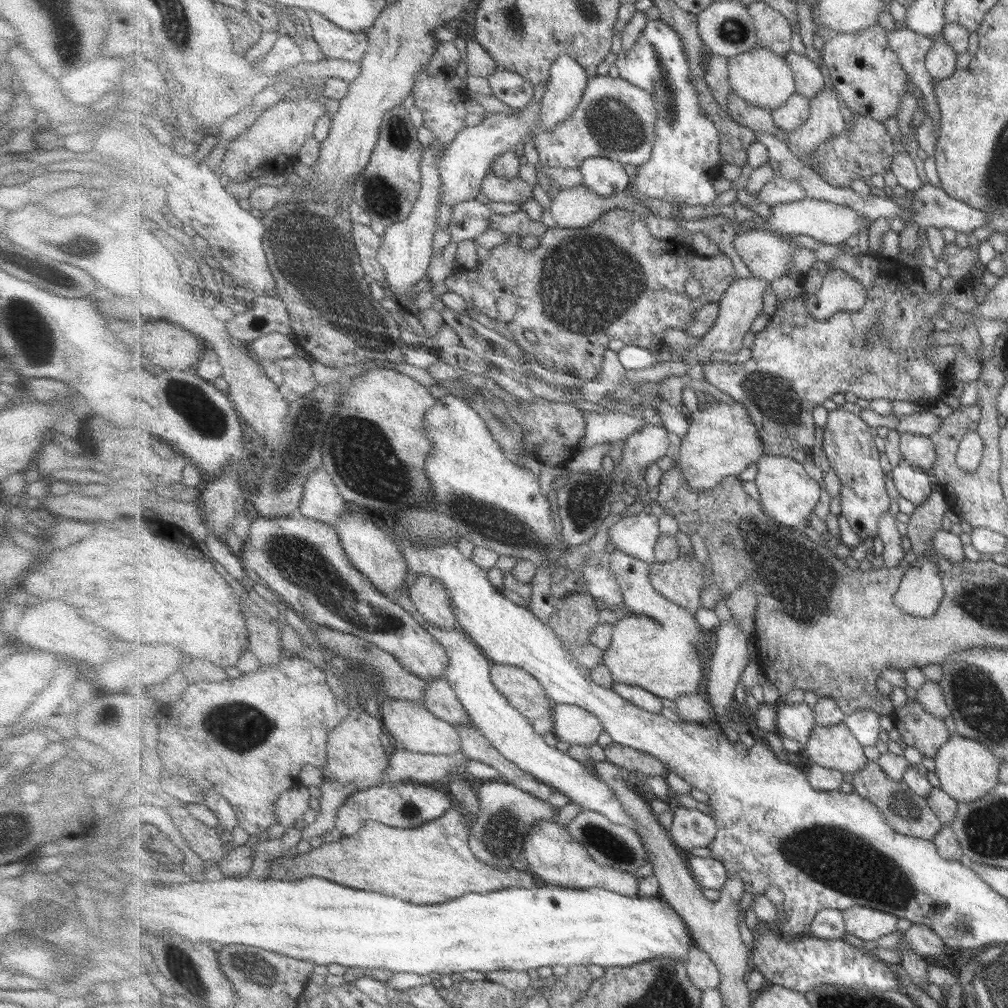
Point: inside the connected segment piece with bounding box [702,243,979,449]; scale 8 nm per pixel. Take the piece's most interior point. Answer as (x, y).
(798, 361)

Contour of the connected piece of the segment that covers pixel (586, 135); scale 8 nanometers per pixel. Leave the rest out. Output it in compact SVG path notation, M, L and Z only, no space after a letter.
M609 75L590 77L581 104L553 132L537 131L534 144L543 166L576 168L588 158L609 158L640 167L649 158L655 144L657 109L652 94Z

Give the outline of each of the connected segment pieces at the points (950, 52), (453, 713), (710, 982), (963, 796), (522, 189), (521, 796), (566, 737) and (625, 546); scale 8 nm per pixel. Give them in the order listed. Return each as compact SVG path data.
M936 36L933 48L927 53L926 65L938 82L953 76L957 67L957 51L943 38Z
M445 676L425 681L427 688L425 688L425 694L423 694L423 699L425 699L423 705L433 715L456 727L463 726L463 724L473 726L467 711L465 711L463 704L459 701L452 685Z
M693 946L693 948L691 948L685 963L687 976L689 976L691 982L702 991L720 986L721 976L718 966L712 961L712 958L699 947Z
M953 734L935 757L936 774L940 780L940 788L955 797L959 802L973 802L989 794L1000 782L999 760L985 744L975 739Z
M493 173L483 181L482 194L493 202L512 202L517 205L535 196L533 185L527 184L521 177L506 179Z
M503 781L484 782L478 790L480 815L471 831L471 851L489 866L507 870L517 858L523 858L523 844L531 828L542 820L552 821L559 808Z
M555 704L554 722L556 739L568 745L597 745L597 738L605 732L599 718L579 706Z
M645 510L638 515L628 515L619 518L609 527L609 540L621 552L648 562L657 561L655 554L659 533L658 516Z

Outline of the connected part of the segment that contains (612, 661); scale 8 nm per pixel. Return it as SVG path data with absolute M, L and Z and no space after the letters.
M629 613L614 624L612 641L604 650L602 663L611 671L614 682L642 687L661 699L675 702L684 695L703 691L707 661L654 618Z

